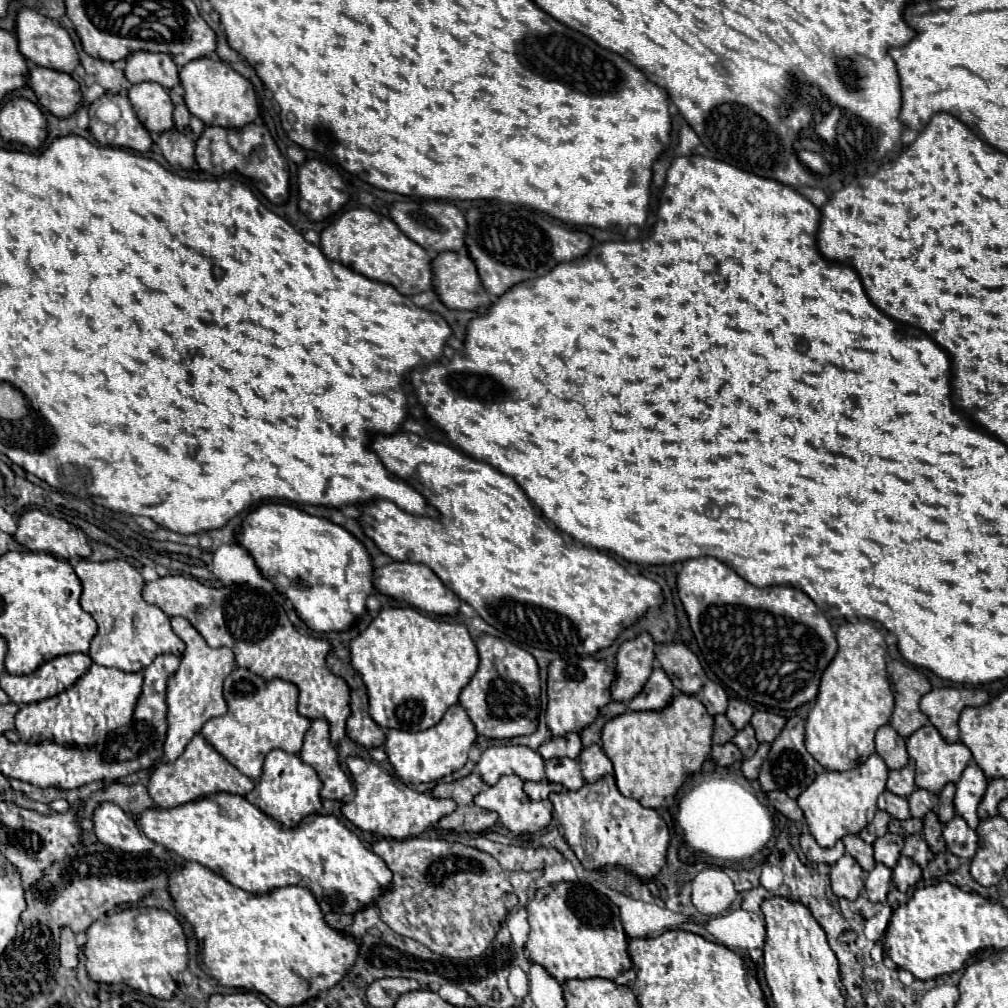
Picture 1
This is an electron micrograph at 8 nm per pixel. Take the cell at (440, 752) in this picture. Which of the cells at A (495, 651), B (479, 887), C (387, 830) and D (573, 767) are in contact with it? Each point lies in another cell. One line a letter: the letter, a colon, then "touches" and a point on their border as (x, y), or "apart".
A: touches (469, 717)
B: apart
C: touches (401, 778)
D: apart

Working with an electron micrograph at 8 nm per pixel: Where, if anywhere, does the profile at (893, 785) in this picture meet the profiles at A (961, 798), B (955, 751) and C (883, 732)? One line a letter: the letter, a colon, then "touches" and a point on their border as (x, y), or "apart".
A: apart
B: touches (914, 771)
C: touches (902, 767)

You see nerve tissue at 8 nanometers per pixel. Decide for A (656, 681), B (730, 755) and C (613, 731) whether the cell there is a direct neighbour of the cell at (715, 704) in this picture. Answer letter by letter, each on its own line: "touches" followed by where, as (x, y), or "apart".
A: apart
B: apart
C: touches (705, 705)

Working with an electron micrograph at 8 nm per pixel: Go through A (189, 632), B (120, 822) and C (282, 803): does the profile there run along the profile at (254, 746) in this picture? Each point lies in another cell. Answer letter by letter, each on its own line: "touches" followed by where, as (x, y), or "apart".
A: touches (224, 698)
B: apart
C: touches (268, 753)

